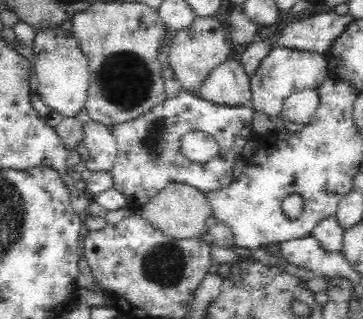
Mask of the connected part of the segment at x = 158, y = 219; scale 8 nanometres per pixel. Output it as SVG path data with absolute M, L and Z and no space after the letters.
M172 182L154 194L135 212L168 237L174 239L207 238L207 217L212 215L212 206L202 190L187 183Z

